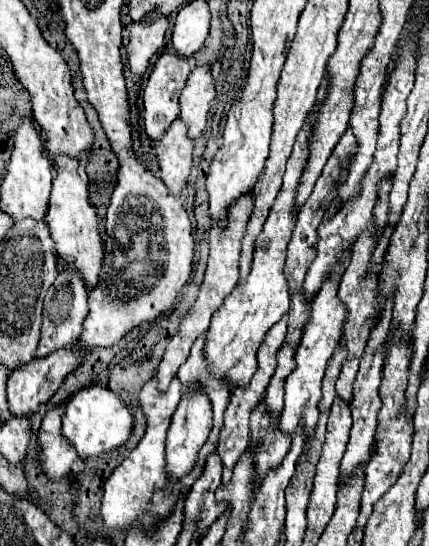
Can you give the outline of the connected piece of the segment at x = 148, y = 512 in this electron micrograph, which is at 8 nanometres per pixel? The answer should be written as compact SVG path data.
M155 376L143 386L139 400L141 400L141 408L143 408L143 412L147 416L147 432L145 432L143 440L137 444L137 448L133 452L129 452L129 456L113 470L113 474L105 482L101 516L103 516L107 526L115 526L115 528L125 530L135 520L151 518L155 522L159 518L169 516L175 502L189 492L191 484L203 472L203 464L205 464L207 454L211 454L215 450L217 440L219 440L219 428L223 426L223 412L227 408L227 400L231 396L231 386L223 378L219 378L219 392L215 390L217 396L213 394L213 400L211 400L211 404L213 404L213 428L211 428L211 434L209 434L207 442L199 450L199 460L195 462L195 468L187 476L181 476L179 480L169 480L165 476L165 436L167 436L167 428L169 428L169 420L173 416L173 410L179 404L181 390L183 390L183 384L181 384L181 380L177 376L171 380L171 386L167 388L167 392L157 390Z

